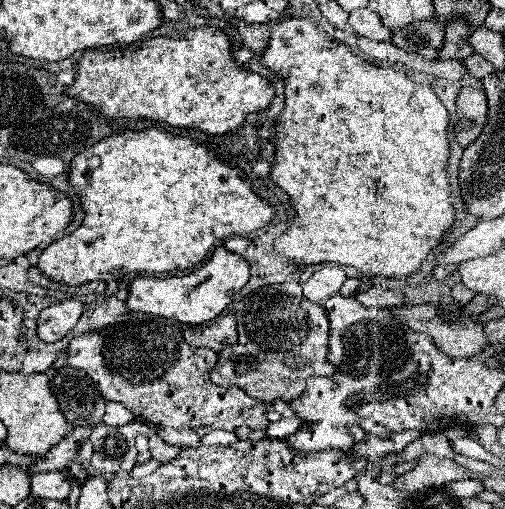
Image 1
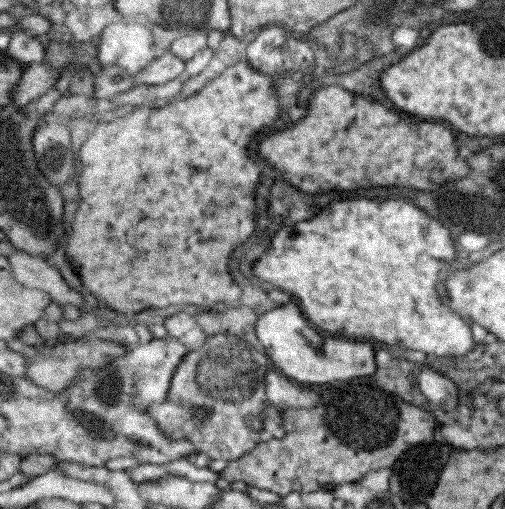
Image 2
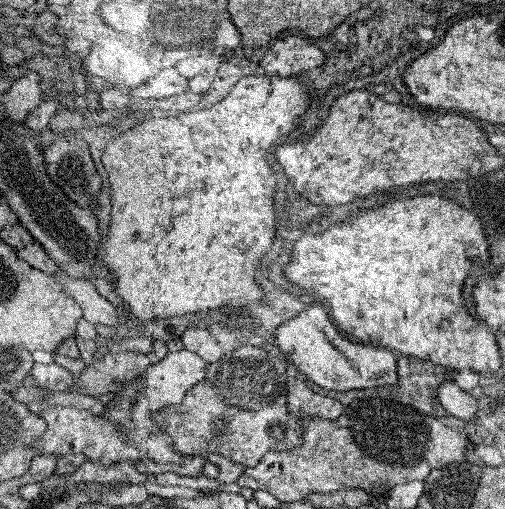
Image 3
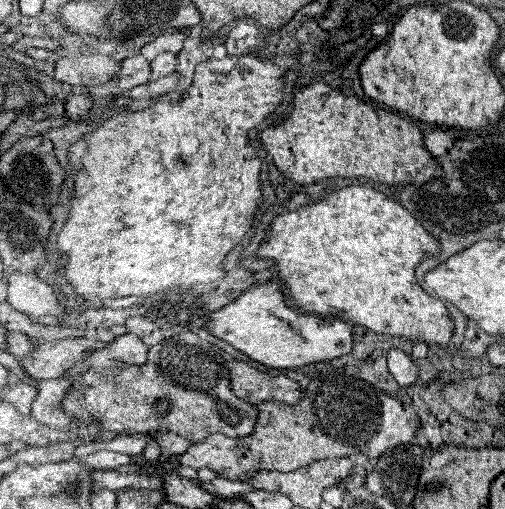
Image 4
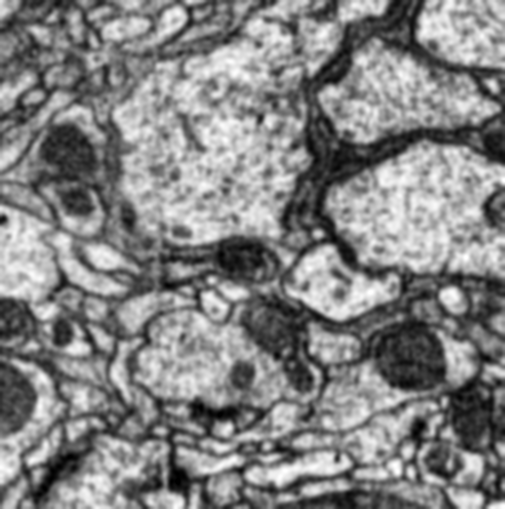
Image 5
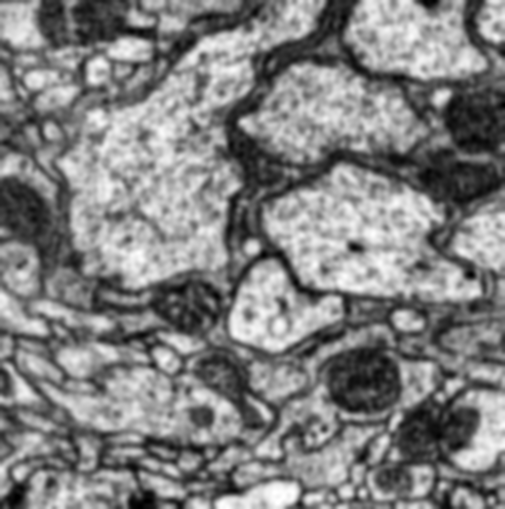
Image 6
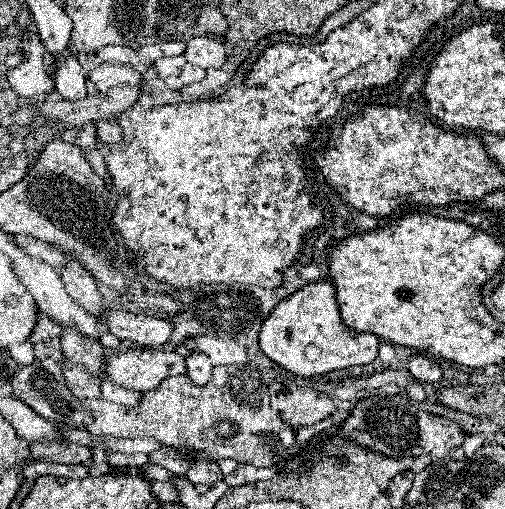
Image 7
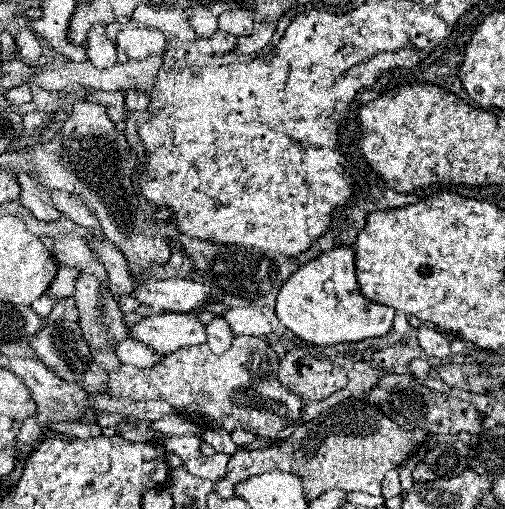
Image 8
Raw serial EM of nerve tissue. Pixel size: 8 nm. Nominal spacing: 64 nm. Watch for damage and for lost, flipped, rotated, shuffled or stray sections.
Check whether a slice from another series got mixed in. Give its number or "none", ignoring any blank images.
none

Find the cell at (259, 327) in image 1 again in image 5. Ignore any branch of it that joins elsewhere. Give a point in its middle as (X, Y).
(259, 358)

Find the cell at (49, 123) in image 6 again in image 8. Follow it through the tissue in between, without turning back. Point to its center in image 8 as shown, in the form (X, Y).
(135, 101)

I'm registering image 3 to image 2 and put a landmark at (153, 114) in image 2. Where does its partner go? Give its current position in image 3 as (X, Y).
(166, 122)

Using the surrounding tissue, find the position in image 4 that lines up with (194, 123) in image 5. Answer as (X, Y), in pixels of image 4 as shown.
(168, 176)

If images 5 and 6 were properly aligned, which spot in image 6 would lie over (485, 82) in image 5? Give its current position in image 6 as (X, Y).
(407, 94)

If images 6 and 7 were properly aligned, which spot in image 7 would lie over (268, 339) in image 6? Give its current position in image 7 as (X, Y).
(299, 362)

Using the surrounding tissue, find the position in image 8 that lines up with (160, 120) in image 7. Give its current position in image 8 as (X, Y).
(187, 85)

